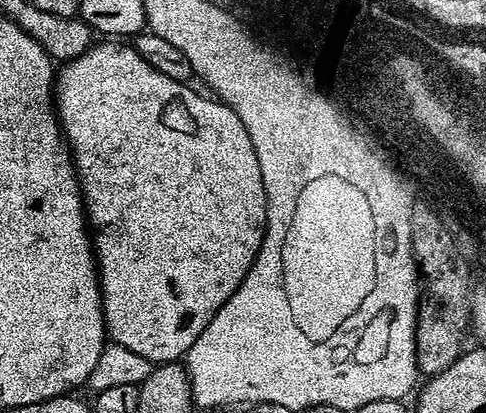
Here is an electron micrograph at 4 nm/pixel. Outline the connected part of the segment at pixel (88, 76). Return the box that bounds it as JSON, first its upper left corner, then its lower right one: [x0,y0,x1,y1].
[56,41,266,365]

